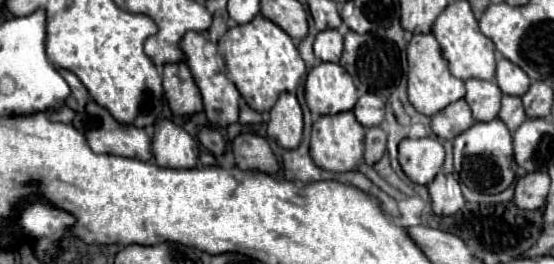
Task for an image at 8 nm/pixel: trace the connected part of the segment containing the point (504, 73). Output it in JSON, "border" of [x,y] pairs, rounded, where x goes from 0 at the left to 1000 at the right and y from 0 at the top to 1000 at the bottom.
{"border":[[[906,220],[895,250],[895,318],[903,326],[903,341],[910,356],[942,364],[957,326],[957,295],[946,280],[942,258],[935,258],[921,227]]]}

